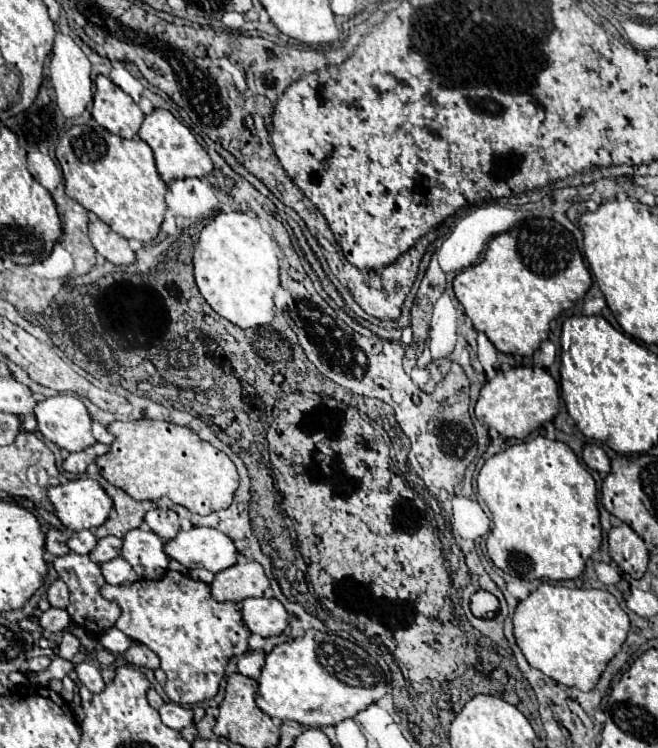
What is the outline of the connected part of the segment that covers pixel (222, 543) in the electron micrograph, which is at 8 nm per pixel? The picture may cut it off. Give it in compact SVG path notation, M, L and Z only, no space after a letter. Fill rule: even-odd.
M206 527L180 531L174 539L164 543L164 551L170 559L176 559L188 569L204 567L218 573L236 563L234 543L224 533Z

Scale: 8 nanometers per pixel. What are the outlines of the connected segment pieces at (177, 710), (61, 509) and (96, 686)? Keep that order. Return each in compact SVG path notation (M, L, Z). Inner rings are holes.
M164 703L160 709L160 719L164 725L172 727L172 729L184 729L188 725L192 725L192 709L184 709L178 703Z
M76 479L48 489L56 517L70 531L100 527L112 509L106 491L94 479Z
M80 663L76 665L76 673L78 673L78 679L82 681L82 685L86 685L92 693L102 693L104 691L104 679L98 671L98 667L94 667L92 663Z

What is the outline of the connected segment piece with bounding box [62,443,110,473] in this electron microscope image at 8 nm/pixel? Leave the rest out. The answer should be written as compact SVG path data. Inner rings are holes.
M96 443L96 445L88 447L88 449L84 449L84 451L70 453L70 455L64 459L62 467L64 467L64 471L68 471L68 473L84 473L86 467L88 467L88 465L98 457L98 455L108 453L108 449L110 449L108 445Z

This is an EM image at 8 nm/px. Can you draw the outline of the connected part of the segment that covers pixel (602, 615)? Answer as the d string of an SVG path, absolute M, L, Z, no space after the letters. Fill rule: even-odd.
M542 583L518 603L514 617L514 637L526 661L566 687L580 691L594 689L606 663L622 649L630 619L616 597L602 589L568 589Z

